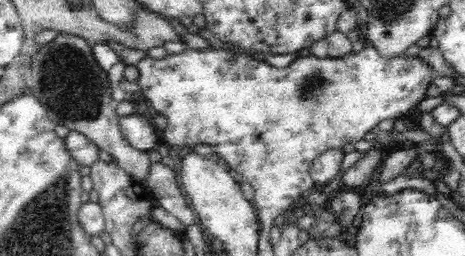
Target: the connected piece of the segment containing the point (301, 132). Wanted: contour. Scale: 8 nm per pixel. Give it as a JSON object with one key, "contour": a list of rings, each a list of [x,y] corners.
{"contour":[[[369,42],[360,52],[340,58],[318,58],[305,52],[284,68],[276,68],[244,53],[214,48],[186,48],[178,54],[168,53],[162,59],[146,56],[136,67],[139,71],[136,82],[143,96],[148,98],[154,110],[168,119],[163,130],[164,142],[183,147],[208,144],[214,156],[227,168],[240,172],[256,190],[253,205],[260,220],[260,233],[266,238],[270,236],[276,217],[288,212],[302,192],[316,186],[309,170],[319,154],[364,139],[381,120],[408,116],[428,96],[426,92],[434,78],[432,66],[420,58],[406,58],[402,53],[382,57]]]}

